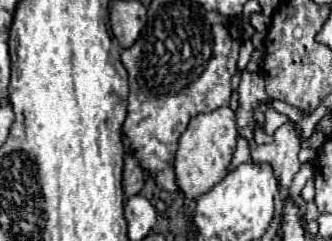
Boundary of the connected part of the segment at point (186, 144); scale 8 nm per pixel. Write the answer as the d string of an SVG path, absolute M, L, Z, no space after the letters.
M218 108L210 114L198 114L196 118L192 118L188 130L180 136L180 146L176 150L174 160L176 184L180 194L184 194L190 200L196 200L198 196L206 194L214 184L226 178L236 150L236 136L236 116L230 108Z

